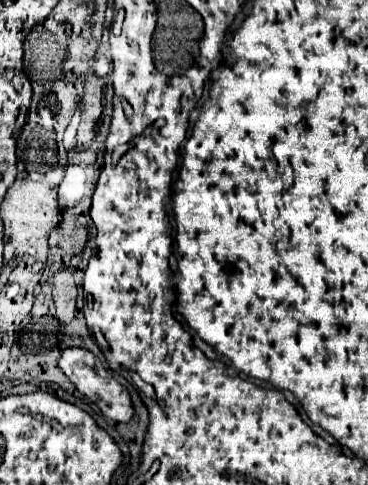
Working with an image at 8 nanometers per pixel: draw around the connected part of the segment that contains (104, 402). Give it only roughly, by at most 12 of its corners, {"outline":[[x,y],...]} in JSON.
{"outline":[[68,347],[58,367],[118,423],[134,417],[130,393],[86,349]]}

